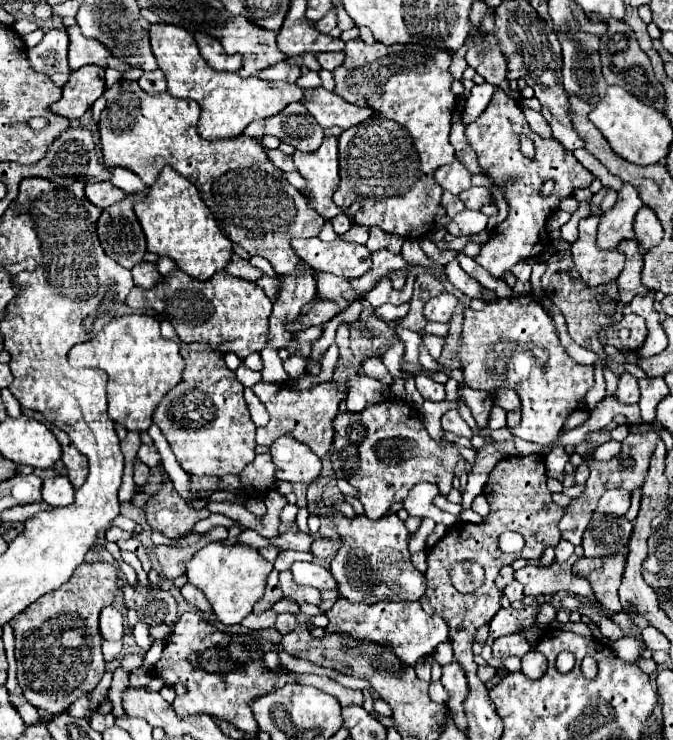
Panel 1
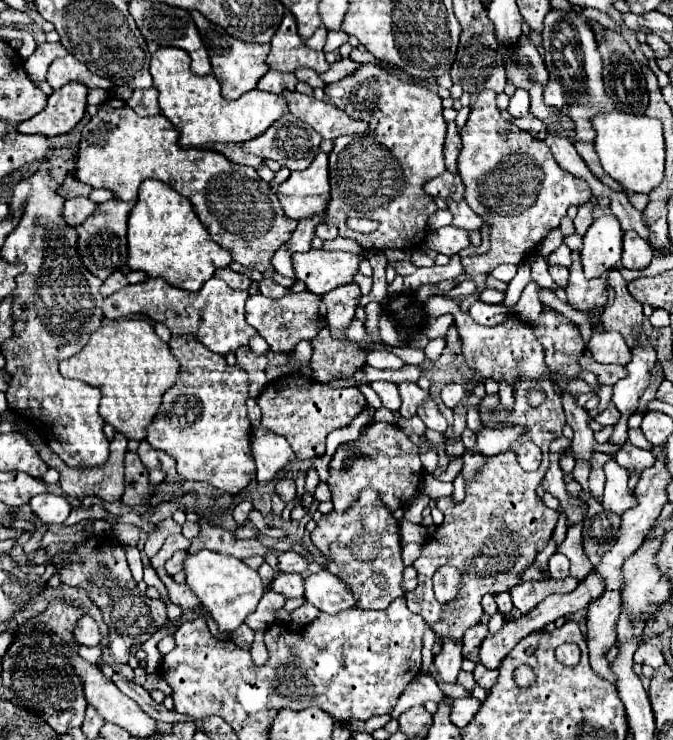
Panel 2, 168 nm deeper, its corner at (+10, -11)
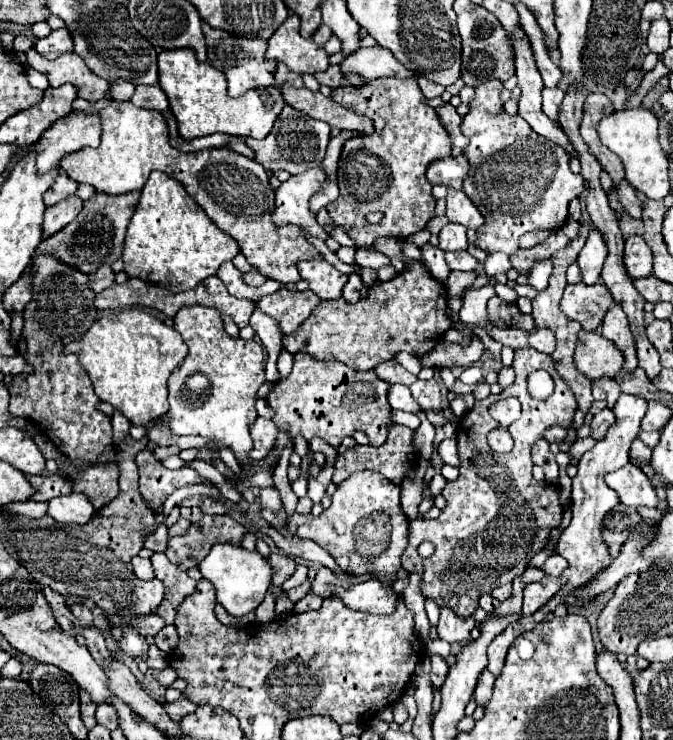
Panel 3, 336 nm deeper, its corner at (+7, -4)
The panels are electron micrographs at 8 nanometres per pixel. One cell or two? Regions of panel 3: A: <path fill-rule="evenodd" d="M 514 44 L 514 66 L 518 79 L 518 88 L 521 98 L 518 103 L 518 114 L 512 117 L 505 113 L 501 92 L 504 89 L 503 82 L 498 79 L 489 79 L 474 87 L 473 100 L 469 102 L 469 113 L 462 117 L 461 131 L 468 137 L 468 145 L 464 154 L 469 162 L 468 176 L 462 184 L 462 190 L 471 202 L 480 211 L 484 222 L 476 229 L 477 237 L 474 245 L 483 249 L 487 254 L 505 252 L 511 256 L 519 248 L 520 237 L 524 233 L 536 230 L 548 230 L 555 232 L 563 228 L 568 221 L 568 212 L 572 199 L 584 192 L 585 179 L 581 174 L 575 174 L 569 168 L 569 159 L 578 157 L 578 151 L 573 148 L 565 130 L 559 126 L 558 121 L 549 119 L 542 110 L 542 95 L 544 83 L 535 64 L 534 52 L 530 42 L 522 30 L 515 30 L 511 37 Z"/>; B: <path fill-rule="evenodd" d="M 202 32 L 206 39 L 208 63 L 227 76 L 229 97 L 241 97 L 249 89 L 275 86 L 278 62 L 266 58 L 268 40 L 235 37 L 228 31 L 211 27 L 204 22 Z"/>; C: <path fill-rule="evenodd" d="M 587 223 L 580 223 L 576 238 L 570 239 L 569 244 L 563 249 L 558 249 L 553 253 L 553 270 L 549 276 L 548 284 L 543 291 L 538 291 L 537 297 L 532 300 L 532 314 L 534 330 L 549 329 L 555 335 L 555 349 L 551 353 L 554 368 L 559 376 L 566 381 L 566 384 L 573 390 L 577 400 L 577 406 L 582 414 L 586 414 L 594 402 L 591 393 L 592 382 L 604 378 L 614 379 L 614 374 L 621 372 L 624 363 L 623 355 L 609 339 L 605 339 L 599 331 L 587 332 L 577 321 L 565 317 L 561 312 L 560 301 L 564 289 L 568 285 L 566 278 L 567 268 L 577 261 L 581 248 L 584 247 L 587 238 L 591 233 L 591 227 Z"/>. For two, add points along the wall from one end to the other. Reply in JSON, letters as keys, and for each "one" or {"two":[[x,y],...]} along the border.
{"A":{"two":[[517,114],[534,132],[558,144],[569,156]]},"B":"one","C":{"two":[[582,330],[577,334],[572,362],[584,376],[592,381]]}}

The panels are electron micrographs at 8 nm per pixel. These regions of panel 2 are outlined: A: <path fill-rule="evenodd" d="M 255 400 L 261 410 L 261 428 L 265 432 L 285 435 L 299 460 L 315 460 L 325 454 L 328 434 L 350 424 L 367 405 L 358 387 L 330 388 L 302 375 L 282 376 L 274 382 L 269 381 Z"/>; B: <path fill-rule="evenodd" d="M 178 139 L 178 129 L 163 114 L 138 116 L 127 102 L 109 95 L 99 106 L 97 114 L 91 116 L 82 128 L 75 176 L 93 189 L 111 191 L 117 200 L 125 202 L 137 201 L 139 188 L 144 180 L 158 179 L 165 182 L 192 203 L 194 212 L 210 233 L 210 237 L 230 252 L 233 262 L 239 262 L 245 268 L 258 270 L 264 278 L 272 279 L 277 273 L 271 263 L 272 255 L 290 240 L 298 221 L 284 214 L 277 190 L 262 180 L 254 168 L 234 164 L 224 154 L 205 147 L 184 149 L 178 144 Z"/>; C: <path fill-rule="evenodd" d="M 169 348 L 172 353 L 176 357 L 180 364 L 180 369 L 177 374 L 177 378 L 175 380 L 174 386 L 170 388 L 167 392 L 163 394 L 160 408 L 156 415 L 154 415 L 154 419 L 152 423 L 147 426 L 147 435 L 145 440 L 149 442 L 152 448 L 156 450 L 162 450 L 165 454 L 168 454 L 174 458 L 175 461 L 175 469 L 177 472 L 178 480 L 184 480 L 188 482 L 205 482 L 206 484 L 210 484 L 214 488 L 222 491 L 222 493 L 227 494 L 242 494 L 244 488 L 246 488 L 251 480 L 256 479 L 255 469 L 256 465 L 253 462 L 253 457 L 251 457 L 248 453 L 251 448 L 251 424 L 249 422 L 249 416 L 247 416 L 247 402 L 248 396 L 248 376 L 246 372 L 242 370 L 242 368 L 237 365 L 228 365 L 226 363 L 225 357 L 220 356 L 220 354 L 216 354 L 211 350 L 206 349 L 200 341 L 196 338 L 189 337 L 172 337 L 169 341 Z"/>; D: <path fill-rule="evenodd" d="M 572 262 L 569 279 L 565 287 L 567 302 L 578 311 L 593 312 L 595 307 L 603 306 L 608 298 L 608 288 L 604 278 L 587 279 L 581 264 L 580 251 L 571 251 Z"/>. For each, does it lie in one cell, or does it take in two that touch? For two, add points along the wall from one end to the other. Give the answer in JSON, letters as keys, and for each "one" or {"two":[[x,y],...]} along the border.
{"A":"one","B":"one","C":"one","D":"one"}

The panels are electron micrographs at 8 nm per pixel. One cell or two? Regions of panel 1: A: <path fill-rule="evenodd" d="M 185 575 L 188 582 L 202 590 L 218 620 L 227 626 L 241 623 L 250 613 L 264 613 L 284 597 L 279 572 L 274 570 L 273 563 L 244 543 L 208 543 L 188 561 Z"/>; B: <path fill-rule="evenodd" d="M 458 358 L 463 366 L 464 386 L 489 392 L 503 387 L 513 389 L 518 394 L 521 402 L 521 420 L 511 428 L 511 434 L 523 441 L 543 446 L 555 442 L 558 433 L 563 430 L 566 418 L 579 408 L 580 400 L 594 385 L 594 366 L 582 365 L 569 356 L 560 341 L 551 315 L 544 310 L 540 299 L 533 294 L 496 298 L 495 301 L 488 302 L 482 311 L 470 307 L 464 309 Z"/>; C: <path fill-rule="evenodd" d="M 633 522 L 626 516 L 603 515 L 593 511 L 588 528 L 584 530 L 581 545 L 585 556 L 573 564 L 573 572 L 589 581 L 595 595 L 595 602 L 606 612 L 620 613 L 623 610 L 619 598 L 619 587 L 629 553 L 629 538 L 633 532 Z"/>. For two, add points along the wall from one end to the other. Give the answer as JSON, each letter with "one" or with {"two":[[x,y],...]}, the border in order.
{"A":{"two":[[273,570],[266,578],[264,595],[253,606],[253,612]]},"B":"one","C":{"two":[[626,546],[624,545],[607,555],[584,556]]}}

